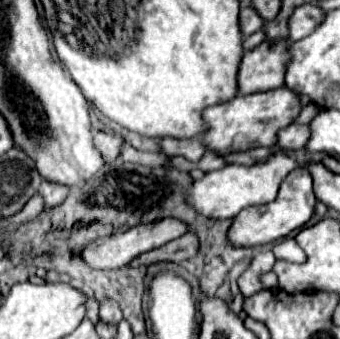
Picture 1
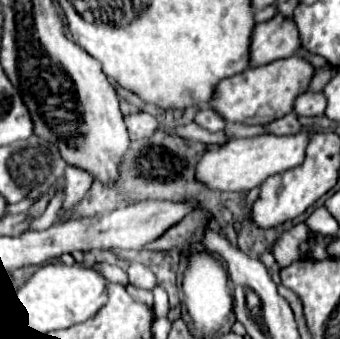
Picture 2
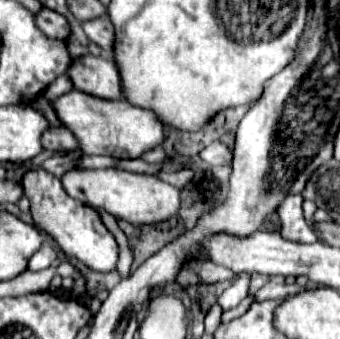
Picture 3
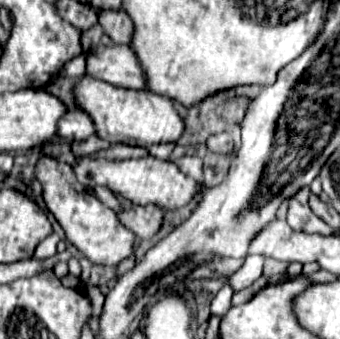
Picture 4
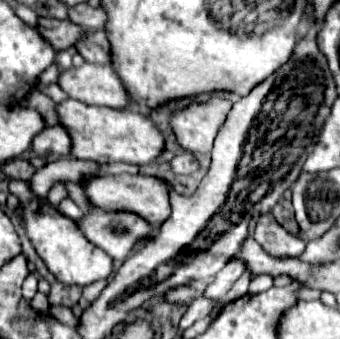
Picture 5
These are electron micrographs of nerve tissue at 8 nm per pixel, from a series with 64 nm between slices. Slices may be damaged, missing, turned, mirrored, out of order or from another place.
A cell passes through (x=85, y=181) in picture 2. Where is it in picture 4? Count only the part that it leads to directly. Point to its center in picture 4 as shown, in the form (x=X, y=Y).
(x=301, y=218)

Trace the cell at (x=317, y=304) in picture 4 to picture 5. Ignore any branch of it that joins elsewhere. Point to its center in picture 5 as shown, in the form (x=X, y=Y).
(x=318, y=335)

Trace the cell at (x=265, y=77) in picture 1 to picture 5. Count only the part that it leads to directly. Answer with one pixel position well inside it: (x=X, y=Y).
(x=96, y=86)

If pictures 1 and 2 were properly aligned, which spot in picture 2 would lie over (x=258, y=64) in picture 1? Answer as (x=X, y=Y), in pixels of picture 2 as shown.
(x=278, y=32)

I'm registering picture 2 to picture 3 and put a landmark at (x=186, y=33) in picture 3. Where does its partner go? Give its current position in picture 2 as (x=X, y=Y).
(x=171, y=6)

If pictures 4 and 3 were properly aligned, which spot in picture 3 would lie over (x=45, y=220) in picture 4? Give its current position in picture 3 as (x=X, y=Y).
(x=36, y=234)

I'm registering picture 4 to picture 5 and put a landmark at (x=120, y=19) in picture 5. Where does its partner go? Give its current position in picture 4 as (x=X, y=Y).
(x=150, y=3)

